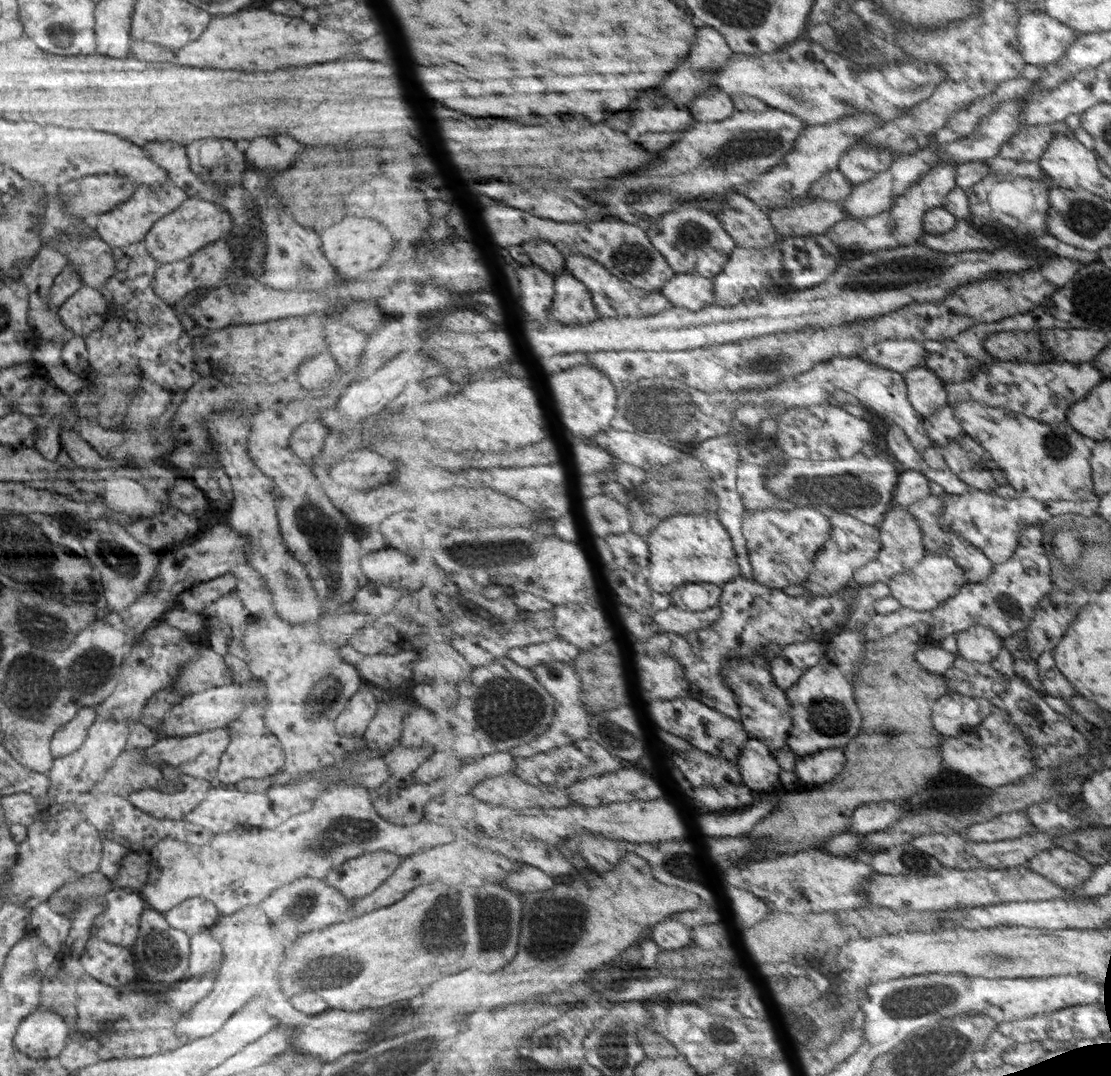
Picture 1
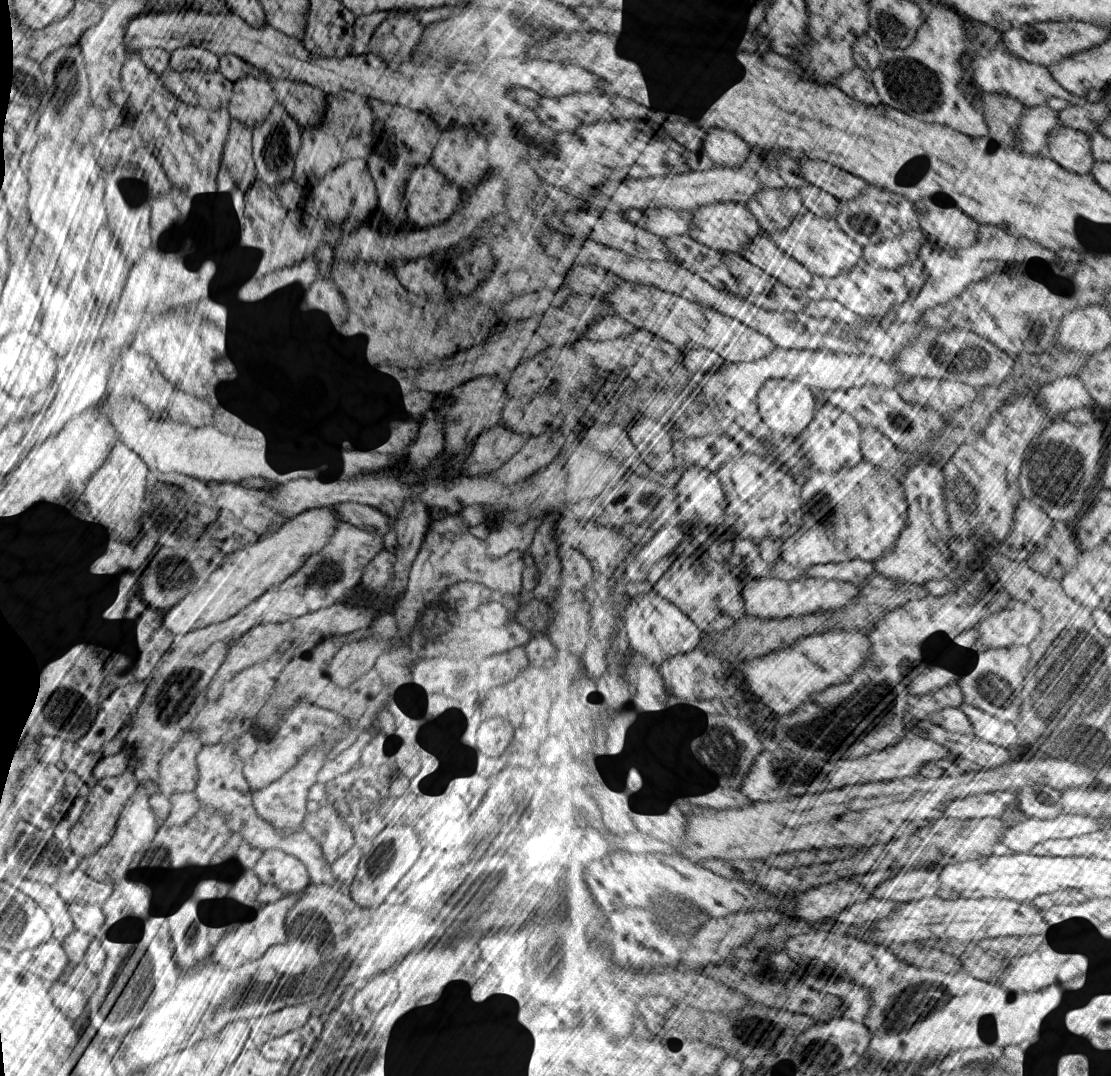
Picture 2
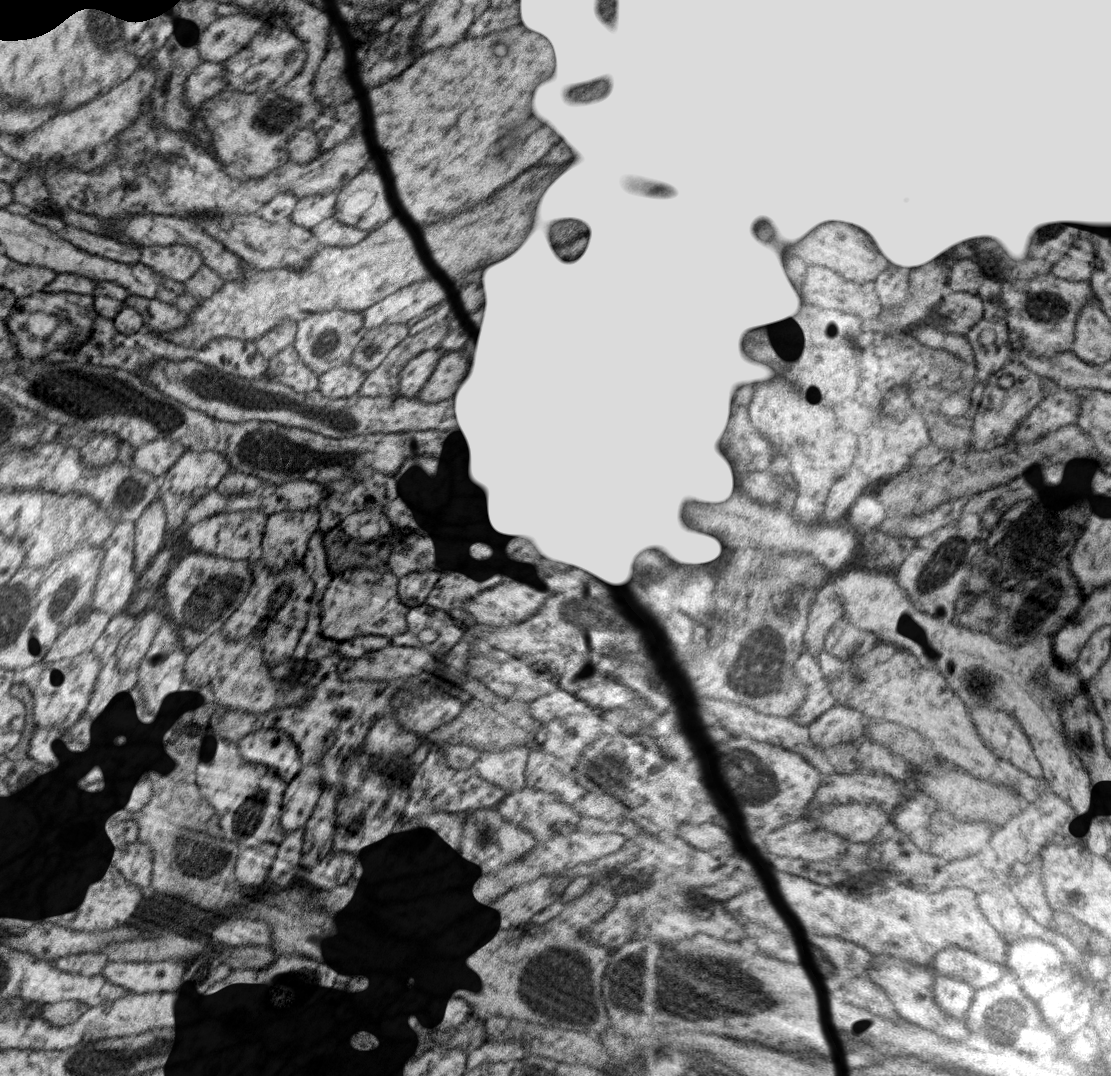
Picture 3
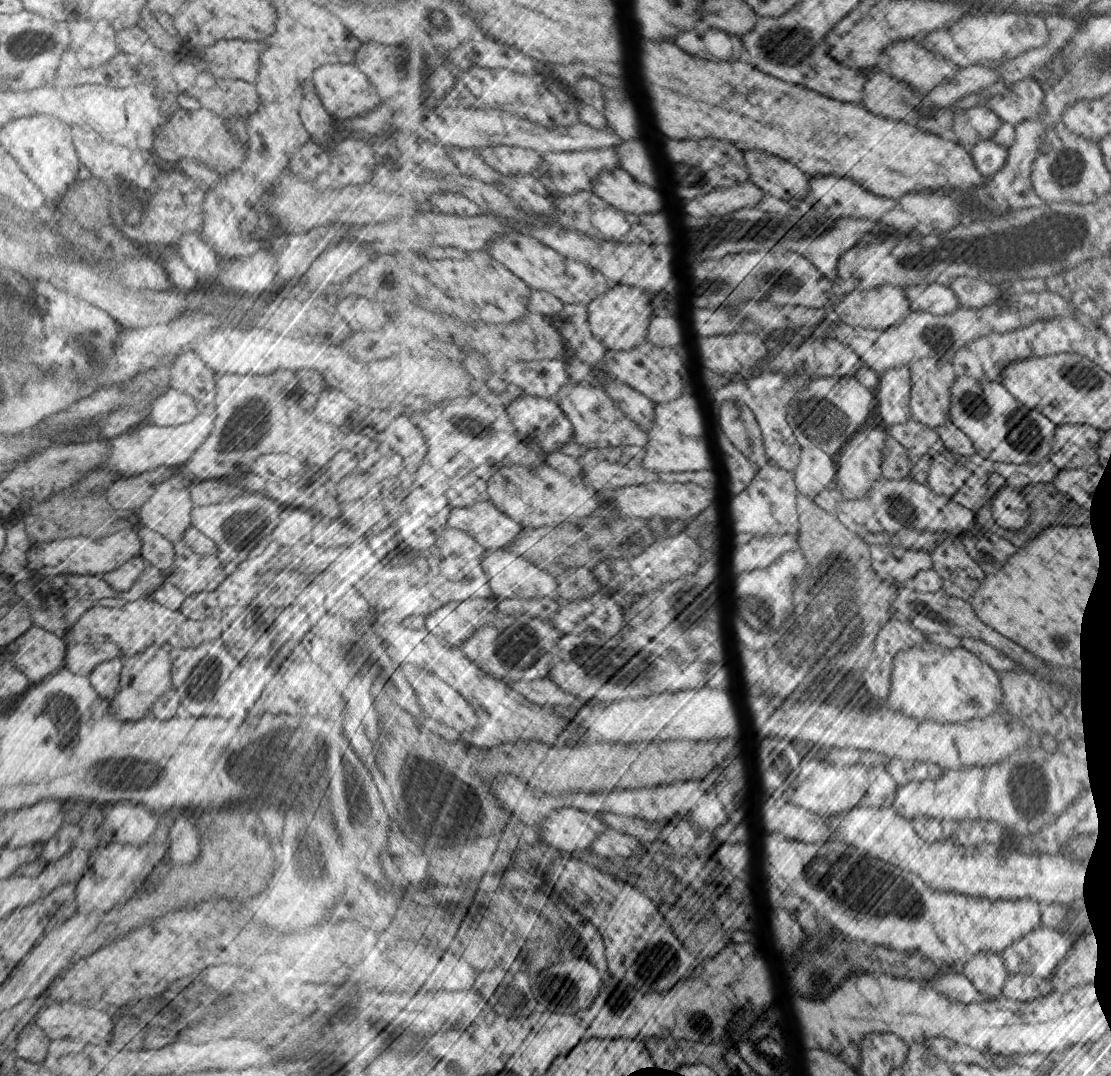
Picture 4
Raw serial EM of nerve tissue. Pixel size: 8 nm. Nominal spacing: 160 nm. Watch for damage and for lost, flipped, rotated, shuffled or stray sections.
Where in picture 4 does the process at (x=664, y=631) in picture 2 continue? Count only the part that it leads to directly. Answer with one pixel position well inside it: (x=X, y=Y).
(x=496, y=533)

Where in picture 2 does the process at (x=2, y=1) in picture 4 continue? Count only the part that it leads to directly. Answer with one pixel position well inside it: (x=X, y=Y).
(x=126, y=147)

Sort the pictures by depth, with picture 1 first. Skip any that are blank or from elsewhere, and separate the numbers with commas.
1, 3, 4, 2

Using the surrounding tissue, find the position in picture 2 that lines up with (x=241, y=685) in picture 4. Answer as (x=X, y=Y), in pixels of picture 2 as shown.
(x=479, y=852)

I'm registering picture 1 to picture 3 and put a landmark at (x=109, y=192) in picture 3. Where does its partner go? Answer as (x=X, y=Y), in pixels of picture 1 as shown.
(x=909, y=66)

